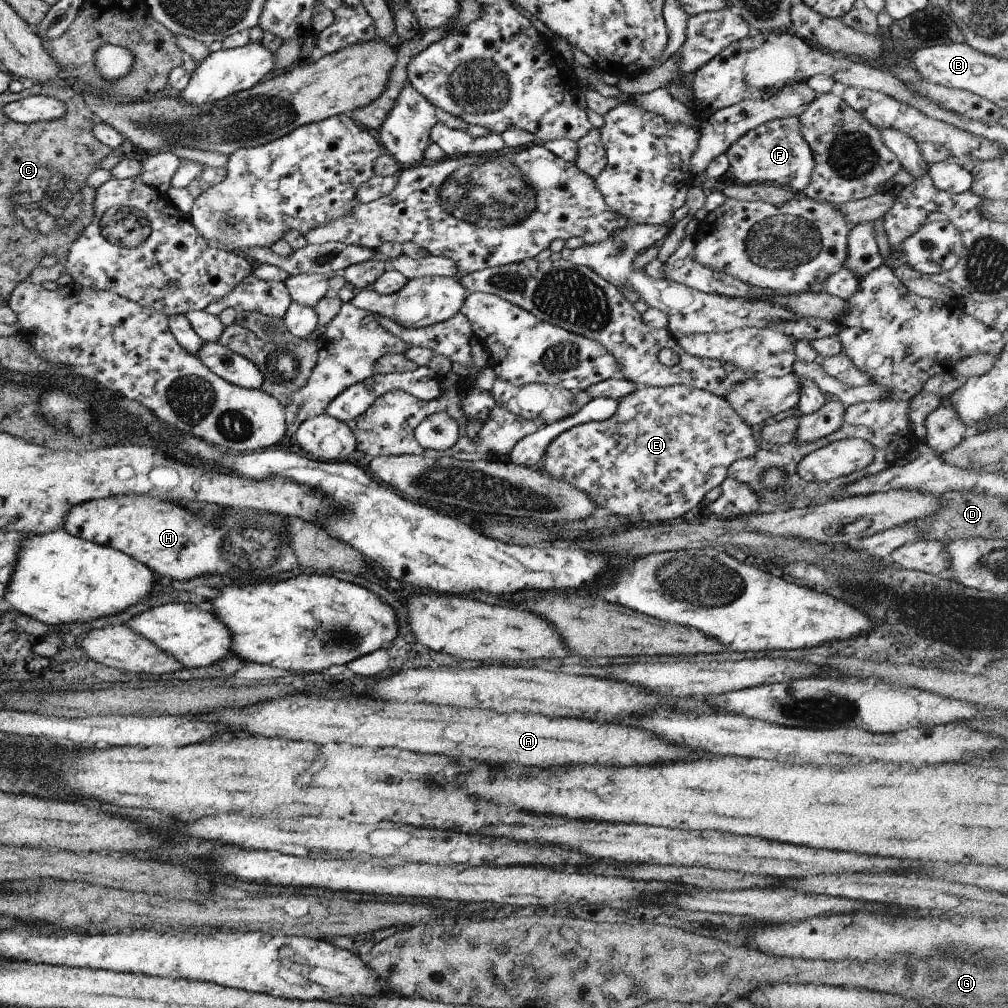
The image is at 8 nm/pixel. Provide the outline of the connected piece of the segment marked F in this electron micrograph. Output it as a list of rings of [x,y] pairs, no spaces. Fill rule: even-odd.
[[[790,116],[774,119],[743,134],[725,152],[735,178],[740,183],[774,183],[791,189],[794,193],[803,193],[810,184],[814,157],[812,149],[800,132],[799,117]]]

